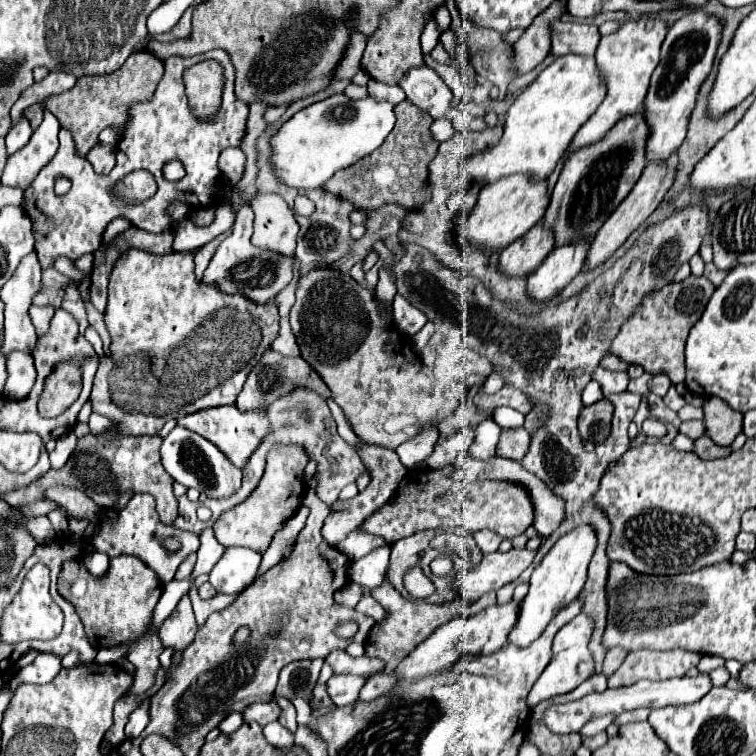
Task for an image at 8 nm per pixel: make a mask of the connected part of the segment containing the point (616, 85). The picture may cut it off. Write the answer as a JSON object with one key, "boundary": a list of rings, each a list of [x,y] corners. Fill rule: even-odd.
{"boundary":[[[645,15],[643,19],[627,21],[615,33],[601,37],[595,59],[607,85],[607,97],[603,99],[599,109],[591,115],[591,119],[577,131],[569,147],[571,151],[599,141],[621,117],[635,113],[637,109],[643,107],[643,101],[649,89],[649,79],[655,67],[659,65],[659,51],[667,31],[669,31],[669,25],[659,15],[657,17]]]}

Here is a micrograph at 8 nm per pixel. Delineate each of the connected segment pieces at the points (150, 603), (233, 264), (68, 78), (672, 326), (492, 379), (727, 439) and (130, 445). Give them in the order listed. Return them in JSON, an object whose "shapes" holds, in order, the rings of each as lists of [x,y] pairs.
{"shapes":[[[[131,555],[111,559],[111,569],[103,579],[95,579],[89,571],[85,571],[81,561],[69,561],[59,573],[57,591],[63,599],[75,605],[85,625],[85,633],[95,649],[119,647],[143,639],[143,647],[129,647],[125,659],[129,659],[137,667],[131,693],[139,695],[149,689],[149,685],[153,685],[153,669],[157,669],[159,655],[163,651],[163,643],[157,631],[151,629],[153,609],[163,593],[163,583],[159,581],[157,573],[149,569],[139,557]]],[[[241,207],[237,211],[233,233],[217,247],[209,267],[205,269],[203,281],[221,285],[223,293],[245,293],[245,297],[257,303],[267,303],[279,291],[283,291],[293,279],[295,257],[285,257],[269,249],[259,249],[251,245],[251,235],[253,235],[253,211],[249,207]]],[[[63,71],[49,73],[45,79],[33,83],[31,87],[27,87],[27,89],[21,93],[21,97],[17,99],[17,103],[15,103],[13,109],[11,109],[11,119],[15,121],[17,117],[21,117],[21,113],[23,113],[29,105],[41,103],[45,97],[49,97],[49,95],[53,95],[53,93],[69,91],[73,85],[75,85],[75,75],[63,73]]],[[[687,277],[681,283],[669,283],[643,297],[627,323],[621,325],[617,337],[607,349],[629,365],[641,365],[647,373],[667,373],[677,385],[685,381],[685,341],[691,327],[701,319],[715,285],[705,277]]],[[[493,373],[493,375],[489,375],[487,377],[487,381],[485,381],[485,385],[483,385],[483,393],[495,393],[499,387],[503,387],[505,385],[505,381],[503,381],[503,377],[499,375],[499,373]]],[[[707,397],[703,403],[705,411],[705,435],[713,439],[715,445],[729,447],[733,439],[741,433],[743,425],[743,415],[733,413],[725,401],[717,397]]],[[[85,435],[79,437],[75,451],[71,453],[69,461],[61,469],[49,469],[45,475],[37,477],[37,481],[29,483],[23,489],[13,489],[1,495],[1,499],[9,505],[25,505],[29,501],[45,499],[45,489],[51,485],[67,485],[85,491],[99,507],[109,509],[113,501],[117,501],[117,493],[123,493],[125,489],[133,493],[149,493],[157,501],[157,513],[161,521],[167,525],[173,523],[177,517],[177,499],[173,495],[173,479],[167,475],[167,471],[161,465],[159,459],[159,445],[161,439],[157,435]]]]}

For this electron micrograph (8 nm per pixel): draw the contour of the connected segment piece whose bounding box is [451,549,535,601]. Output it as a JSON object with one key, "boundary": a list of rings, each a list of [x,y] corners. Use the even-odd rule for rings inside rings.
{"boundary":[[[511,549],[507,553],[487,553],[483,555],[481,563],[469,571],[461,573],[457,571],[453,577],[451,587],[465,595],[471,601],[477,601],[489,591],[499,591],[503,585],[515,581],[531,563],[533,563],[535,551],[529,549]]]}

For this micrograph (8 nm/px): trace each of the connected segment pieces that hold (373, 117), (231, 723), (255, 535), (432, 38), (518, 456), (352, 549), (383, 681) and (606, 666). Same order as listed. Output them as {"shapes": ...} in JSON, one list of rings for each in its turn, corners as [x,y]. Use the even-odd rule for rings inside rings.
{"shapes":[[[[343,93],[313,103],[295,113],[273,137],[273,165],[281,183],[299,189],[317,189],[339,169],[357,163],[361,157],[375,151],[395,125],[393,103],[377,101],[367,95],[359,101],[349,101]]],[[[231,713],[231,715],[227,715],[227,717],[221,721],[219,729],[221,729],[221,733],[233,733],[241,723],[243,723],[243,715],[241,715],[241,713]]],[[[275,445],[267,453],[265,473],[259,481],[259,485],[253,489],[253,493],[239,505],[235,505],[229,511],[223,511],[219,515],[219,523],[213,523],[215,537],[225,547],[249,547],[257,553],[265,553],[271,545],[277,531],[281,531],[291,519],[297,509],[301,507],[301,501],[305,497],[307,485],[303,481],[305,477],[305,465],[309,463],[309,455],[301,445]]],[[[429,17],[429,25],[425,25],[425,33],[421,35],[421,45],[423,47],[435,47],[437,41],[439,41],[437,25],[433,25],[433,17]]],[[[521,427],[515,431],[503,431],[501,433],[501,441],[497,445],[497,455],[505,457],[505,459],[513,459],[513,461],[521,461],[525,457],[525,453],[529,451],[529,433]]],[[[357,527],[355,531],[351,531],[347,535],[345,541],[341,541],[337,545],[337,549],[339,551],[345,551],[345,555],[367,555],[367,553],[371,553],[373,549],[377,549],[381,545],[385,545],[385,539],[383,537],[369,535],[361,527]]],[[[381,673],[381,675],[375,675],[371,679],[367,679],[365,687],[361,689],[361,695],[359,695],[359,701],[369,701],[373,697],[379,697],[381,693],[387,693],[391,691],[393,687],[397,685],[397,673]]],[[[613,647],[609,649],[607,657],[605,657],[605,663],[603,663],[603,675],[611,675],[619,669],[619,665],[623,663],[623,659],[627,657],[627,649],[621,649],[621,647]]]]}

